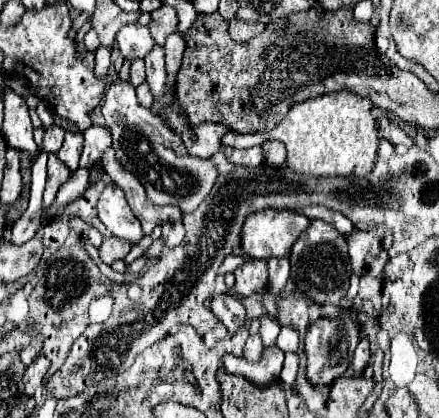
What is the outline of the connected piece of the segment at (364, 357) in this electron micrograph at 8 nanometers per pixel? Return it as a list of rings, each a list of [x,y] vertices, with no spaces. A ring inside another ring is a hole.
[[[362,337],[362,341],[358,343],[356,351],[354,351],[354,357],[352,357],[352,369],[354,371],[364,371],[364,367],[368,365],[368,359],[370,359],[370,343],[366,337]]]

